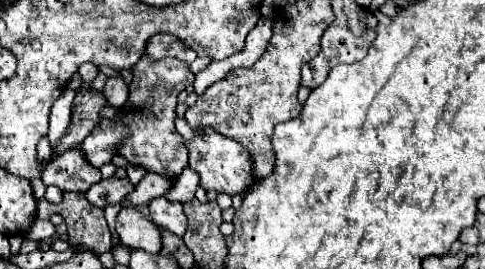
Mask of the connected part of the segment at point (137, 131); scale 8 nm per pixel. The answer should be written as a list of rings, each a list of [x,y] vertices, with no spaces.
[[[142,56],[132,68],[130,98],[122,108],[106,106],[102,118],[122,116],[120,120],[130,128],[132,136],[120,144],[118,154],[122,154],[130,164],[142,166],[148,172],[158,172],[164,176],[178,176],[188,166],[188,152],[182,144],[182,136],[174,128],[176,120],[176,96],[194,82],[194,74],[184,62],[176,58],[164,58],[152,62],[148,56]]]

